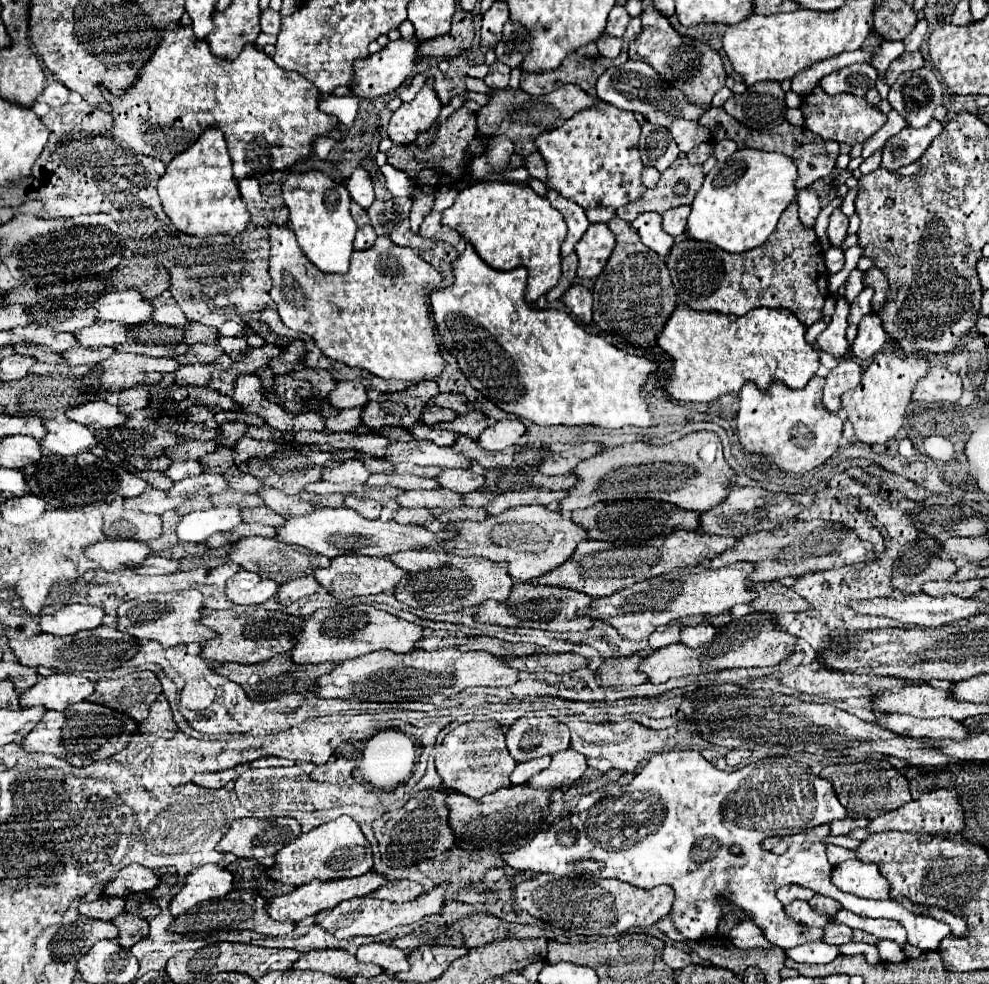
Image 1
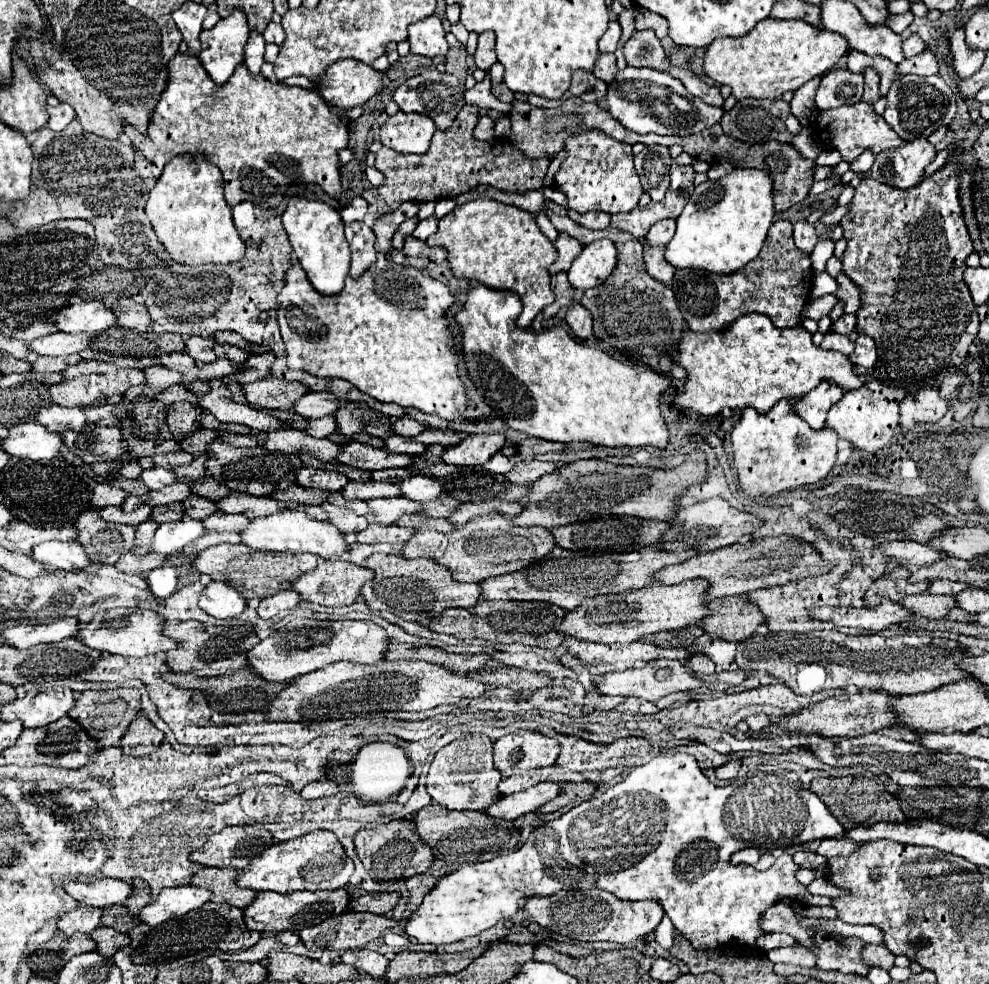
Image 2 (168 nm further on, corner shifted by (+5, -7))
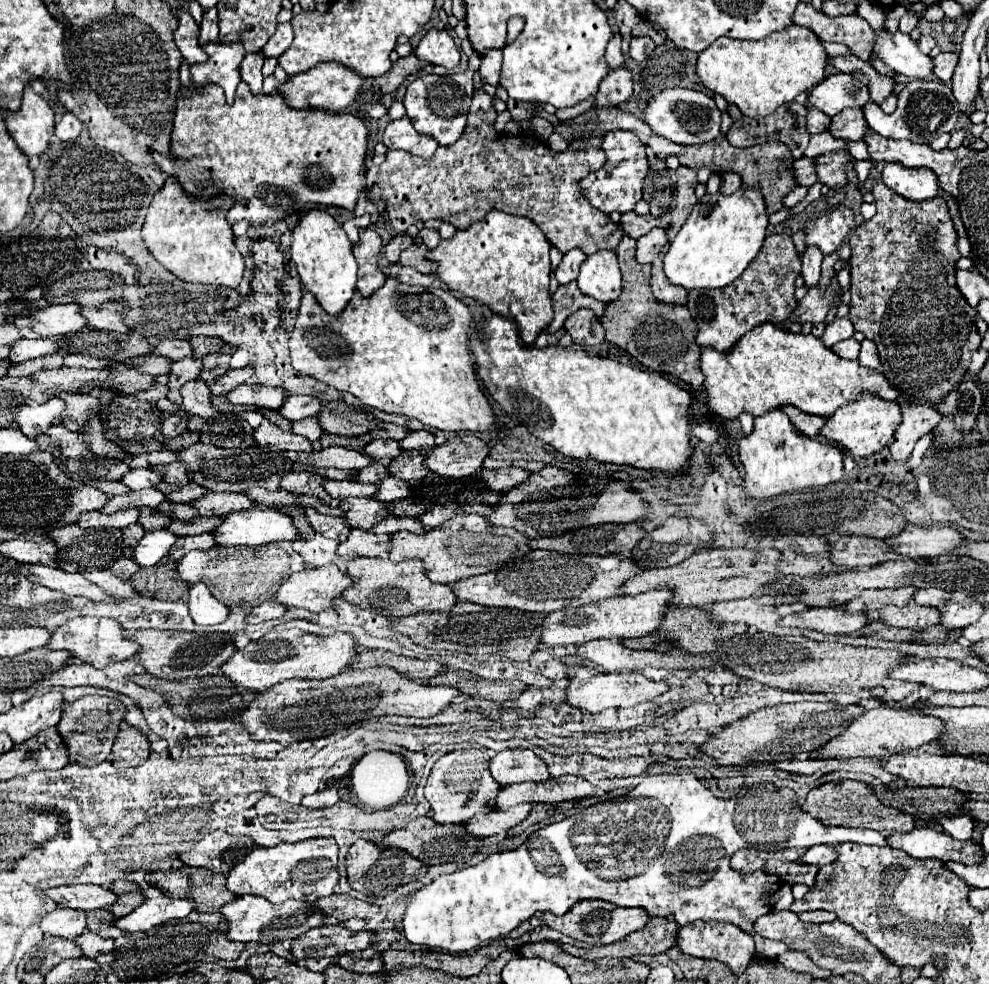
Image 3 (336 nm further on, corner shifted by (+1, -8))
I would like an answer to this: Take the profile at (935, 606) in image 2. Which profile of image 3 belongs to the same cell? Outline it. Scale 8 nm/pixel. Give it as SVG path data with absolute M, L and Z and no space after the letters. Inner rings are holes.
M912 601L904 607L884 607L880 611L880 619L886 625L894 625L894 627L910 627L916 631L924 631L930 625L938 623L938 609L930 609L930 607L922 607L922 605L914 605Z

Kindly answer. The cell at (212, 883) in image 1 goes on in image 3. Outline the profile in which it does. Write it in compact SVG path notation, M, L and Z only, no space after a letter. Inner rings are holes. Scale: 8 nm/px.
M160 895L156 899L146 899L138 909L128 913L126 917L120 917L114 921L116 927L136 933L136 931L148 931L154 925L166 923L170 919L182 919L190 911L194 911L194 901L190 899L174 899L168 895Z

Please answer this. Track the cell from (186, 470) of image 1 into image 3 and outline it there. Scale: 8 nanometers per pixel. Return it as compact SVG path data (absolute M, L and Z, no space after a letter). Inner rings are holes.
M130 469L120 481L126 483L130 489L140 491L140 489L148 489L162 483L162 477L152 469Z

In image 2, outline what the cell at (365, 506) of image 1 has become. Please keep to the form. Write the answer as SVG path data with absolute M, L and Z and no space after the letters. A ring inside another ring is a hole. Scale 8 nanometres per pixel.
M322 502L322 508L328 512L328 522L334 524L342 534L358 534L368 526L366 516L358 516L346 508L338 508L334 504Z

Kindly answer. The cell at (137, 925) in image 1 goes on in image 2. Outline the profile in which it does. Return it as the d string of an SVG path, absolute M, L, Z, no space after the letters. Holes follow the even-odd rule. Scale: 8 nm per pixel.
M96 928L90 938L96 942L96 952L102 956L114 956L120 948L130 944L130 938L126 934L114 932L114 928Z

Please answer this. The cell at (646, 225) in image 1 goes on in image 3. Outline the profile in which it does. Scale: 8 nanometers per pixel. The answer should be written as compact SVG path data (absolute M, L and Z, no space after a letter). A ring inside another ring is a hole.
M668 242L660 252L658 259L654 259L652 263L652 277L650 277L650 289L654 293L654 297L662 303L678 303L684 305L686 303L686 289L682 289L680 285L670 285L666 281L663 269L663 257L670 247Z

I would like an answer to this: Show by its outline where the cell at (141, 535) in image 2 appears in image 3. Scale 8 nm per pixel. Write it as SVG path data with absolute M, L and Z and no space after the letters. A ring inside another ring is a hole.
M136 523L132 527L126 527L124 529L124 545L138 545L138 541L142 539L146 531L142 531L142 527Z

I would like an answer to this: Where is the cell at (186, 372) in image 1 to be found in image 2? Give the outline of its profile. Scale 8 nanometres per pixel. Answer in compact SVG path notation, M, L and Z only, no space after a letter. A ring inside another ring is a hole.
M150 366L150 368L144 370L144 374L146 374L146 382L144 382L144 392L142 394L146 394L146 396L156 396L164 388L182 382L180 372L168 370L164 366Z

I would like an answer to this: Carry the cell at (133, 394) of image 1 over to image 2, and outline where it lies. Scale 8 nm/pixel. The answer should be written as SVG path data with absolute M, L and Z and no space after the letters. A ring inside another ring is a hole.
M88 406L88 408L84 408L84 414L88 416L88 424L96 424L96 426L118 424L118 420L112 416L110 406Z

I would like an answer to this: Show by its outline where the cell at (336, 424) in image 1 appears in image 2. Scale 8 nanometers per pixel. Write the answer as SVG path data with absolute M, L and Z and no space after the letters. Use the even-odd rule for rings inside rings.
M324 416L324 418L320 418L320 420L308 420L306 432L308 432L310 436L316 436L316 438L328 438L332 432L336 432L334 416Z

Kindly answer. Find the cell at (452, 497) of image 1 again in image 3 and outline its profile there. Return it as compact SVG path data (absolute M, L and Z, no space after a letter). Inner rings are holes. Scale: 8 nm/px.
M368 497L368 499L344 499L338 503L340 509L346 511L344 519L352 525L352 527L362 527L366 531L370 531L376 523L384 521L390 515L390 509L386 503Z

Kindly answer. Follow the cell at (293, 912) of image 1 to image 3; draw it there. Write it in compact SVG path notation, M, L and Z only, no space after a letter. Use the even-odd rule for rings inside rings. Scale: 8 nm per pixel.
M242 895L236 897L232 903L224 905L220 913L228 919L228 937L232 941L258 941L258 943L280 943L284 939L296 939L312 927L320 927L326 921L326 913L318 911L314 903L308 901L284 901L282 905L274 905L272 901L264 901L264 897L256 895Z

